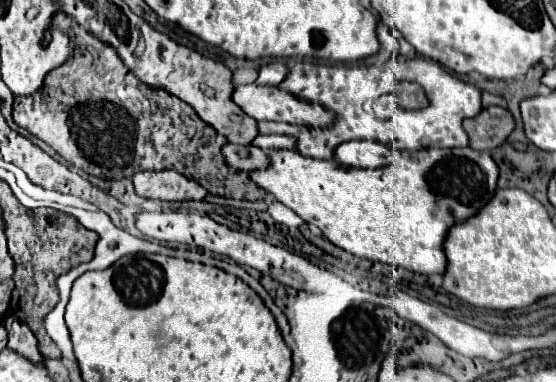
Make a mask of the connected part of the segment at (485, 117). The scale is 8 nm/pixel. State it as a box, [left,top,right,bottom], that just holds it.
[464,107,514,151]

